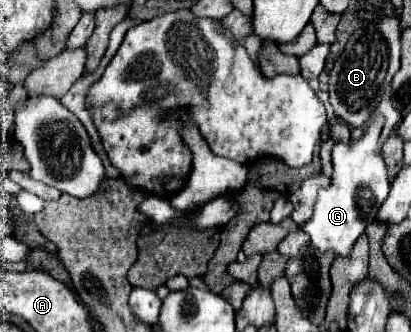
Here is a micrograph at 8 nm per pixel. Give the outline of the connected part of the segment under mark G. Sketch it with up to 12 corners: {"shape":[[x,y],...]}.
{"shape":[[384,117],[332,149],[332,181],[302,227],[346,257],[390,191]]}

